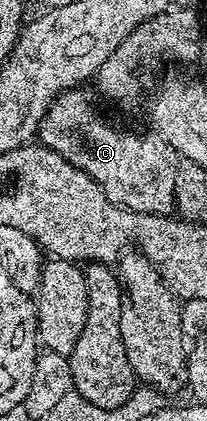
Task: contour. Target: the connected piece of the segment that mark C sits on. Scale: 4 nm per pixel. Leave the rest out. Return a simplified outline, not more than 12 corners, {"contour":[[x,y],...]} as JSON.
{"contour":[[83,90],[40,122],[43,146],[120,207],[172,215],[174,152],[104,123]]}

